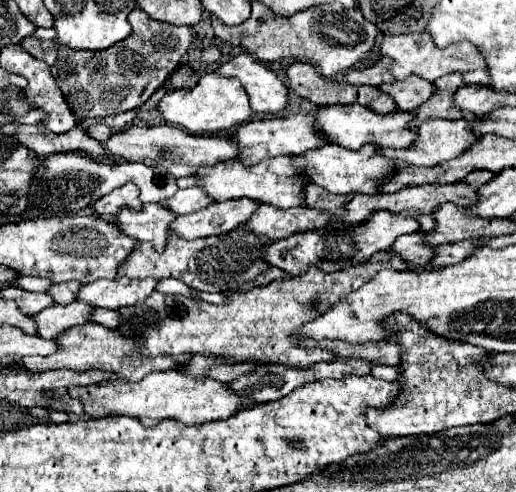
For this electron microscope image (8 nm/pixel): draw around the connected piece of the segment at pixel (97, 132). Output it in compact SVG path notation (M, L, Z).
M96 124L96 126L90 126L86 130L86 134L98 142L106 142L110 138L110 128L108 126L102 126L102 124Z

